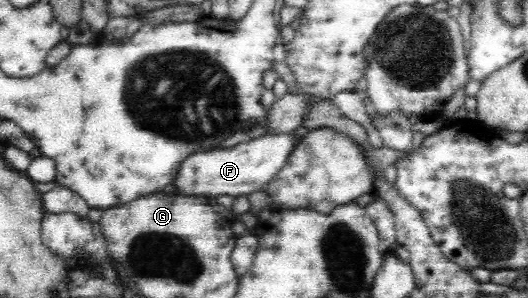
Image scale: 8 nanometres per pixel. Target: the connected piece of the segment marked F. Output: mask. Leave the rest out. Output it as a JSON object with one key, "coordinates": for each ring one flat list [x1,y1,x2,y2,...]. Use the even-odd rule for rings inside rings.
{"coordinates":[[294,132,265,133,230,148,217,147,215,150,197,153,181,163,177,178,168,189,179,189,177,194,186,196,248,196,250,193,265,189,286,165,289,155,300,140]]}

